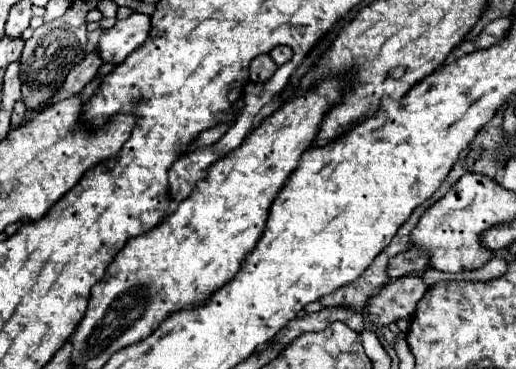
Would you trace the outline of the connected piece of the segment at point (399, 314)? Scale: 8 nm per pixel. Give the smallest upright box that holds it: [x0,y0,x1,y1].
[367,275,427,325]

